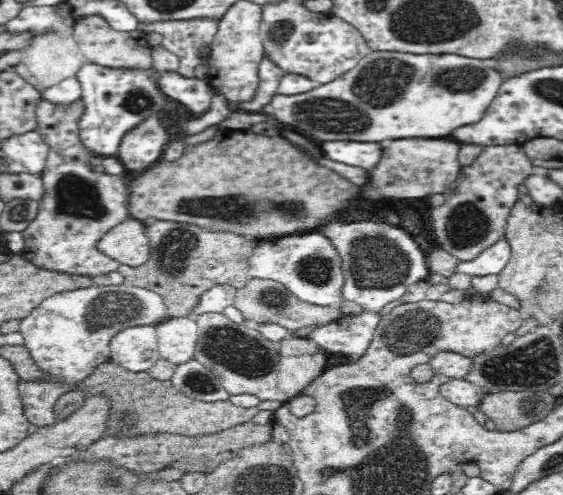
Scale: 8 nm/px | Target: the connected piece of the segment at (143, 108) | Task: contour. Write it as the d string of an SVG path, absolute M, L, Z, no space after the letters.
M85 63L76 72L75 77L82 88L81 99L85 105L81 115L79 127L83 144L96 152L99 156L113 157L117 154L122 138L137 124L155 115L161 115L168 122L170 130L178 136L192 135L201 132L207 126L219 124L231 116L229 104L223 93L215 92L213 106L207 114L199 118L187 118L177 103L169 100L155 84L151 76L152 69L138 68L109 68L103 65Z

